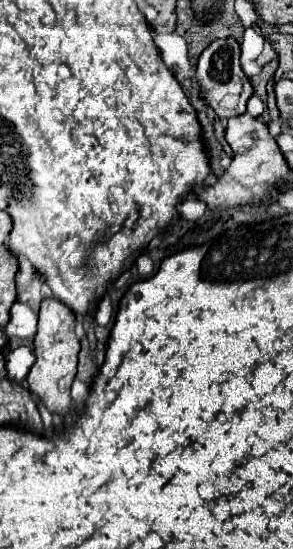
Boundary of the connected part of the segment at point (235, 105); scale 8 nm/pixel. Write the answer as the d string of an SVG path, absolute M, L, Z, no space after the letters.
M216 38L198 58L198 80L202 90L208 90L208 94L204 96L208 100L208 104L214 108L214 112L226 120L230 116L238 116L246 112L246 102L250 100L250 96L254 94L252 82L246 76L246 72L242 70L240 64L240 44L236 38Z

